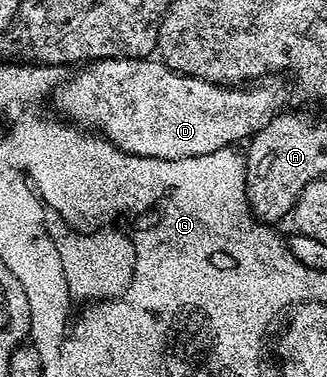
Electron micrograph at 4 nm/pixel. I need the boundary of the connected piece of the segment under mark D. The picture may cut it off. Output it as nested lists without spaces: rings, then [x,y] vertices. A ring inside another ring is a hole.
[[[150,57],[99,58],[80,65],[76,70],[79,71],[68,82],[60,81],[54,91],[60,112],[68,114],[63,116],[80,127],[98,132],[112,146],[127,154],[152,160],[178,162],[189,156],[205,156],[232,144],[239,144],[235,142],[242,138],[243,141],[250,139],[252,134],[265,128],[265,124],[269,124],[277,110],[275,104],[279,92],[271,80],[263,80],[258,84],[218,86],[215,82],[179,74],[164,66],[162,61],[152,60]]]

